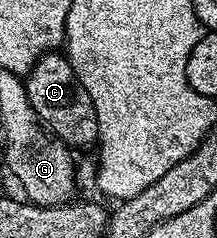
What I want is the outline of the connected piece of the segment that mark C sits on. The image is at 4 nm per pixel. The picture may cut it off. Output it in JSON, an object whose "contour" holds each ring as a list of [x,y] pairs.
{"contour":[[[66,54],[42,55],[25,76],[29,105],[34,109],[40,123],[54,138],[72,149],[94,148],[97,143],[95,110],[89,93],[77,81]]]}

